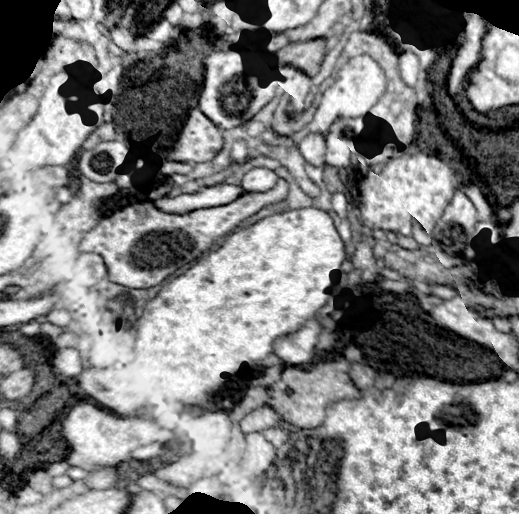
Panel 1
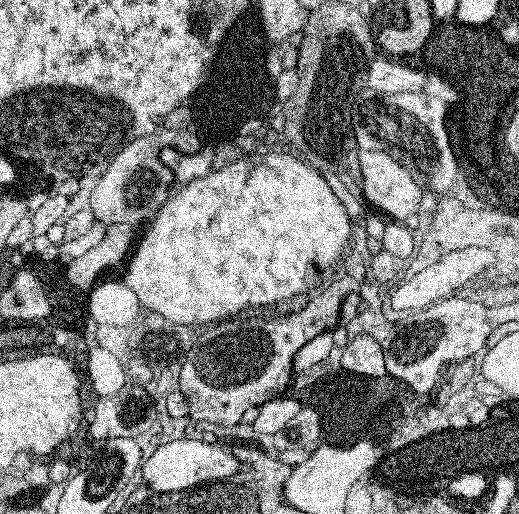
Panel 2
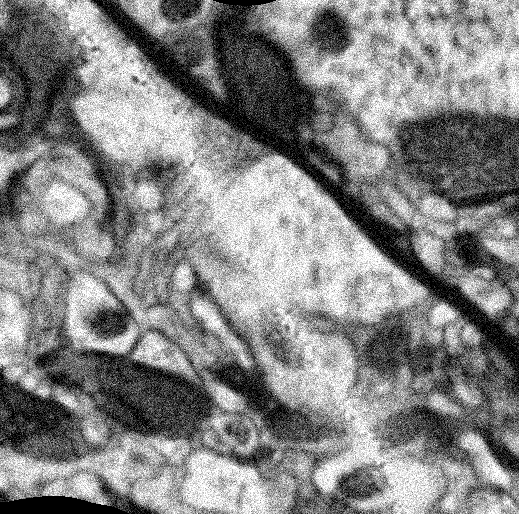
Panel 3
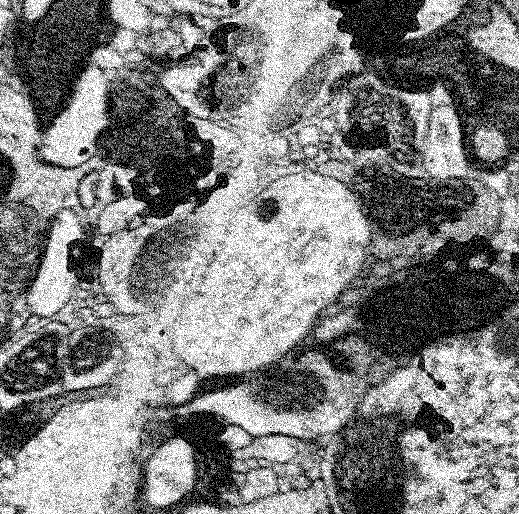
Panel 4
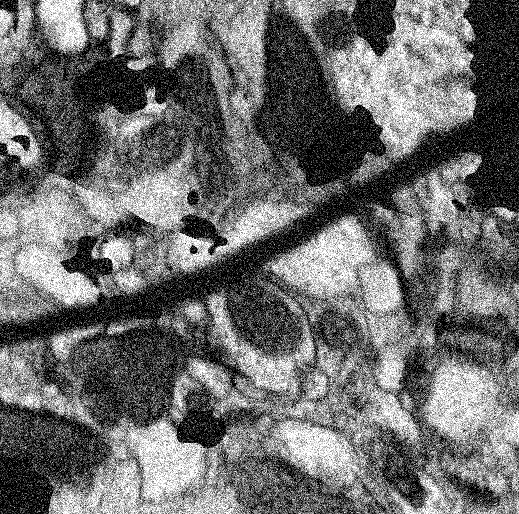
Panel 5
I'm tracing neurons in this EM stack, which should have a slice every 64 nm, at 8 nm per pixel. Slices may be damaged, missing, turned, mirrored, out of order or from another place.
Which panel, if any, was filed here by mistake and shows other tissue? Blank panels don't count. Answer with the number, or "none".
none

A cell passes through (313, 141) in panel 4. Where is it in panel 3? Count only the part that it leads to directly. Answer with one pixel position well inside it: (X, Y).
(149, 195)

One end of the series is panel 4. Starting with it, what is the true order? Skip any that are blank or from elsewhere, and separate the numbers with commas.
4, 2, 5, 1, 3

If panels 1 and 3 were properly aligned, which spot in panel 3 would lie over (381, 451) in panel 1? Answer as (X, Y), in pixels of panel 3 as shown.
(390, 84)

